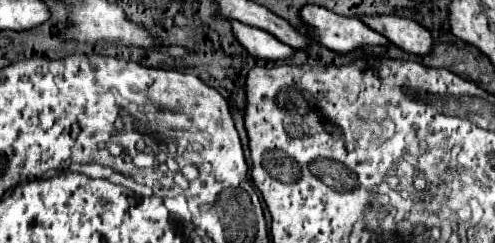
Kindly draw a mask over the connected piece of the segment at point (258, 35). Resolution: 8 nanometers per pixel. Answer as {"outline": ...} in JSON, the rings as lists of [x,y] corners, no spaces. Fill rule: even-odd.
{"outline":[[[235,20],[233,22],[233,32],[235,32],[235,38],[255,58],[263,58],[263,60],[283,60],[283,58],[291,58],[295,54],[295,50],[291,46],[283,44],[281,40],[277,40],[269,32],[259,30],[255,26],[247,26],[247,24],[241,24],[241,22]]]}

